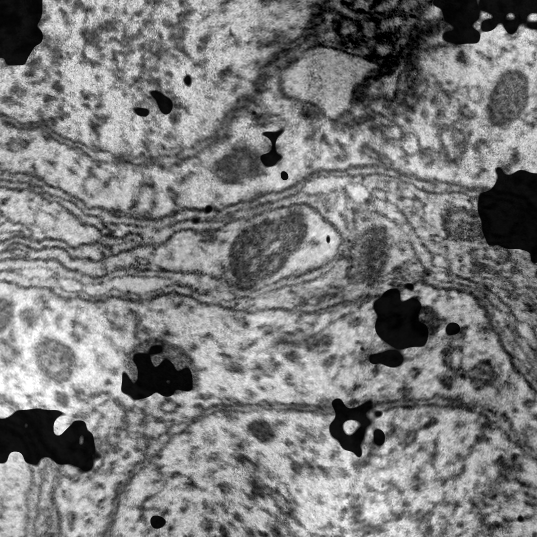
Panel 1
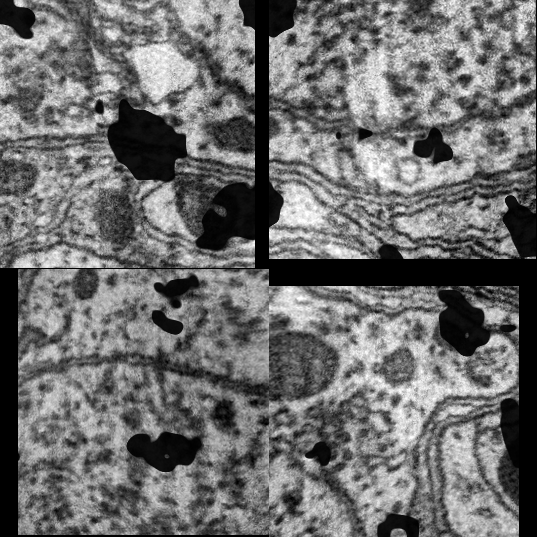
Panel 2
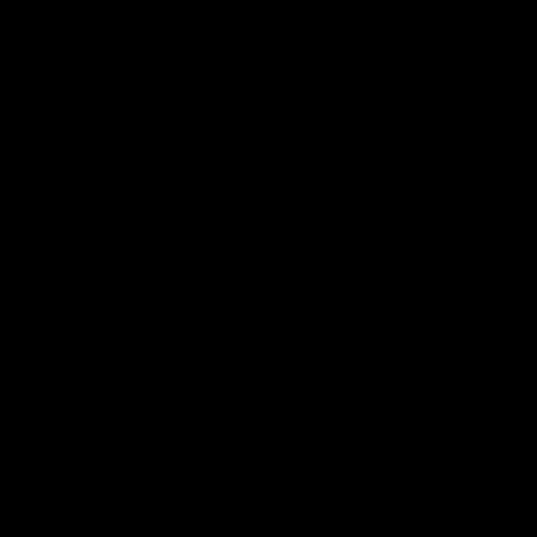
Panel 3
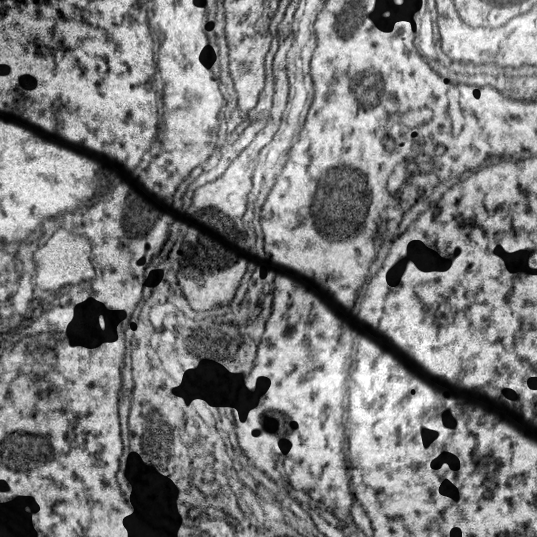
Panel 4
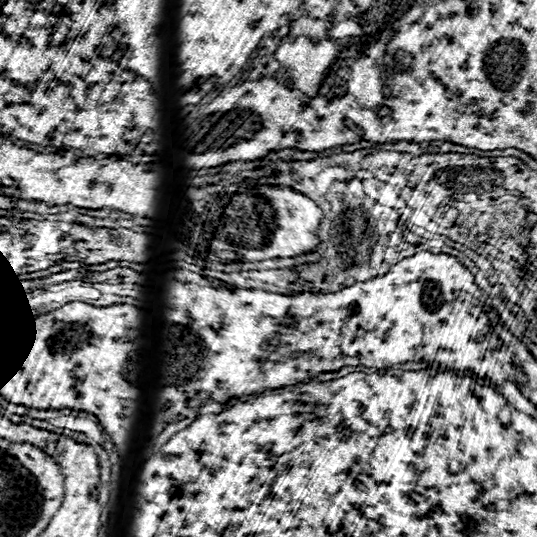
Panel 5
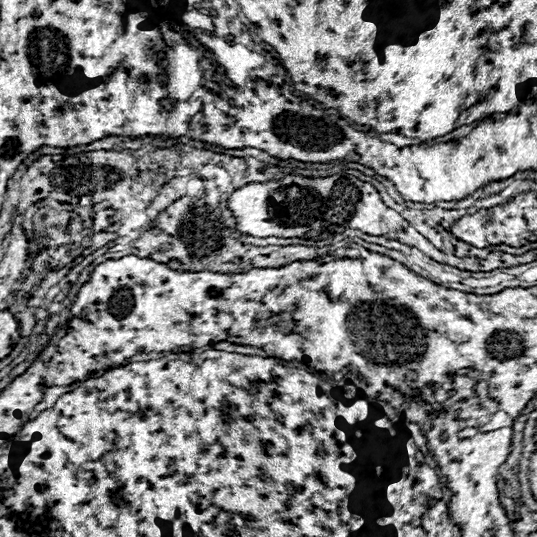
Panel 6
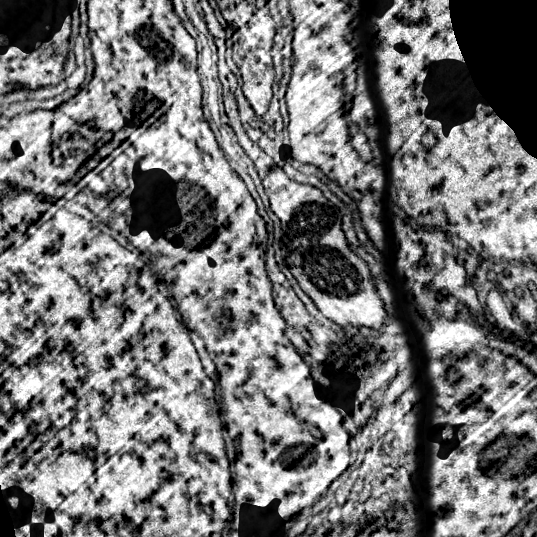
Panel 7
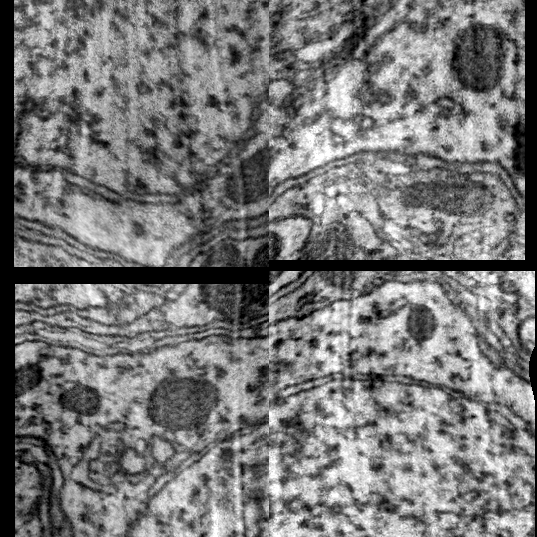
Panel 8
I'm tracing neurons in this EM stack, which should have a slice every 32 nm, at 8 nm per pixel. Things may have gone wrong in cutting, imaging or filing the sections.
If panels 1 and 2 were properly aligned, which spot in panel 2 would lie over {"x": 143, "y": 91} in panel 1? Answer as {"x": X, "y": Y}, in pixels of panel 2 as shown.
{"x": 346, "y": 51}

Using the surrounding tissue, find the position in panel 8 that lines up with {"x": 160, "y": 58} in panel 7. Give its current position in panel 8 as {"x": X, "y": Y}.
{"x": 38, "y": 376}

